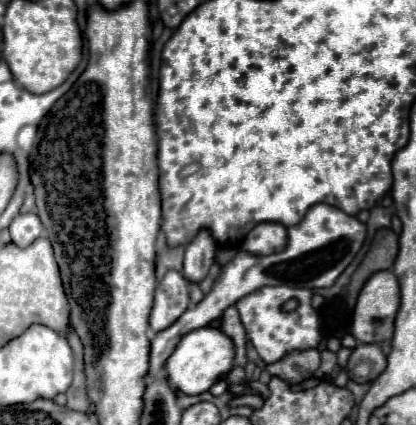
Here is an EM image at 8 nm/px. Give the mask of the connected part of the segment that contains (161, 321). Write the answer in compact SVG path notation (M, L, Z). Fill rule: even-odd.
M170 270L164 280L158 284L154 294L154 304L150 312L152 332L160 332L174 324L190 304L188 282L180 272Z

